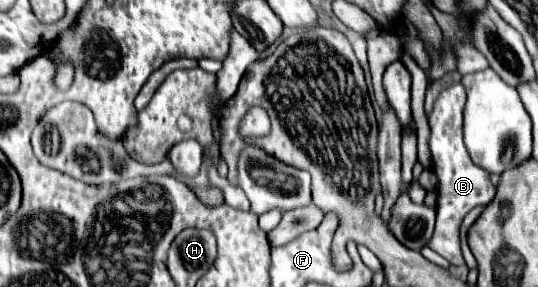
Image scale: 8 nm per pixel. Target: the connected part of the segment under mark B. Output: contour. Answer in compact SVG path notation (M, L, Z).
M461 82L449 86L441 92L439 100L435 102L433 112L429 114L429 126L431 126L431 158L433 158L433 172L437 174L437 224L433 238L429 240L429 248L433 248L437 254L447 258L451 264L463 264L461 248L459 248L459 226L463 216L473 210L479 204L487 204L495 196L495 186L489 182L489 174L475 166L467 154L467 148L463 144L463 106L467 99L466 91Z

